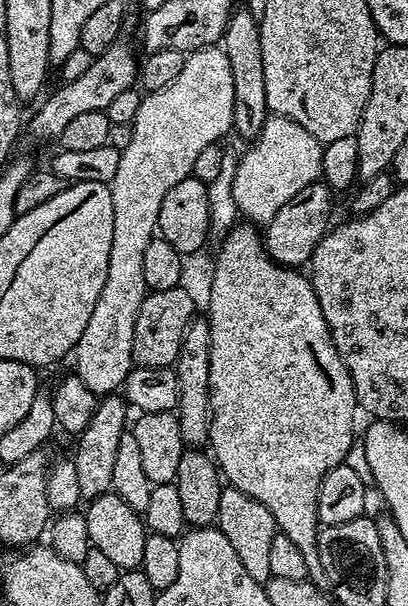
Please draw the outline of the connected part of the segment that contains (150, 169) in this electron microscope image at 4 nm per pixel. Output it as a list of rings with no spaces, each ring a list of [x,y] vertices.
[[[224,47],[200,48],[186,55],[183,70],[171,86],[163,90],[148,93],[142,99],[138,113],[131,123],[133,134],[131,144],[121,150],[119,171],[116,172],[111,190],[111,210],[113,211],[113,233],[111,234],[111,258],[107,262],[107,282],[103,282],[103,291],[99,293],[99,302],[95,302],[95,311],[83,330],[75,349],[77,368],[75,374],[98,398],[116,393],[124,385],[127,374],[135,366],[133,359],[133,339],[135,322],[139,306],[145,301],[147,289],[143,282],[143,253],[148,244],[155,239],[159,206],[163,206],[163,197],[171,186],[183,182],[193,174],[195,158],[207,150],[207,146],[224,141],[225,135],[233,132],[233,111],[235,110],[235,82],[231,82],[231,62],[227,62]]]

